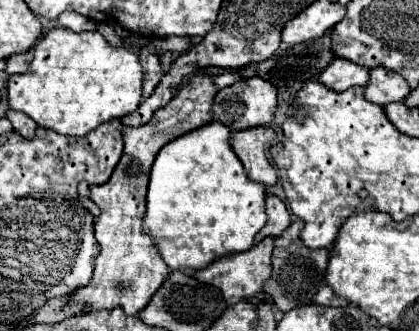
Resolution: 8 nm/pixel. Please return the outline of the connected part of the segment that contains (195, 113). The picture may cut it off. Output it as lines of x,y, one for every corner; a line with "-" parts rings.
196,75
192,77
180,93
162,109
158,109
150,123
142,127
124,127
124,153
118,161
112,177
104,185
90,187
90,199
100,207
100,217
96,217
96,241
100,243
100,253
94,269
94,277
90,285
78,289
72,297
72,303
84,305
84,311
100,311
100,309
116,309
122,307
130,315
138,315
142,307
150,301
150,295
166,281
170,269
158,255
158,249
150,235
146,235
142,219
146,213
146,191
148,191
148,177
150,167
154,163
156,153
162,145
170,143
172,139
190,133
206,123
214,121
212,101
218,93
210,75

